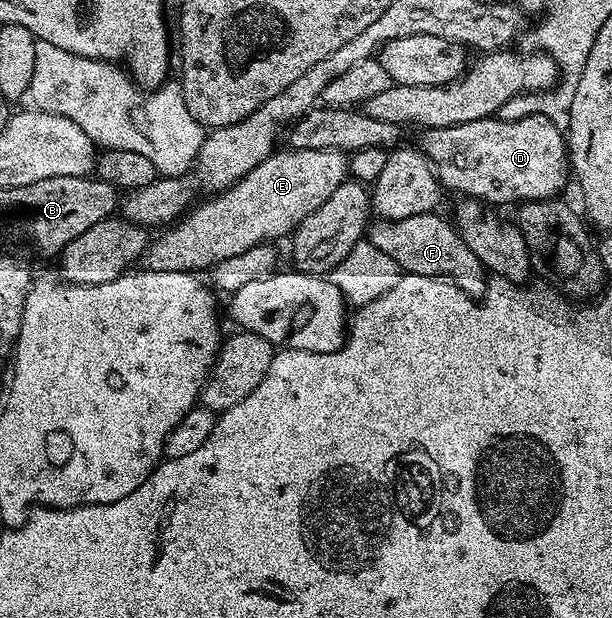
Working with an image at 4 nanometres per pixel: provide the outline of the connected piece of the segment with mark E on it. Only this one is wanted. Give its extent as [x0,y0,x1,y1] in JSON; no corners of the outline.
[144,149,350,273]

